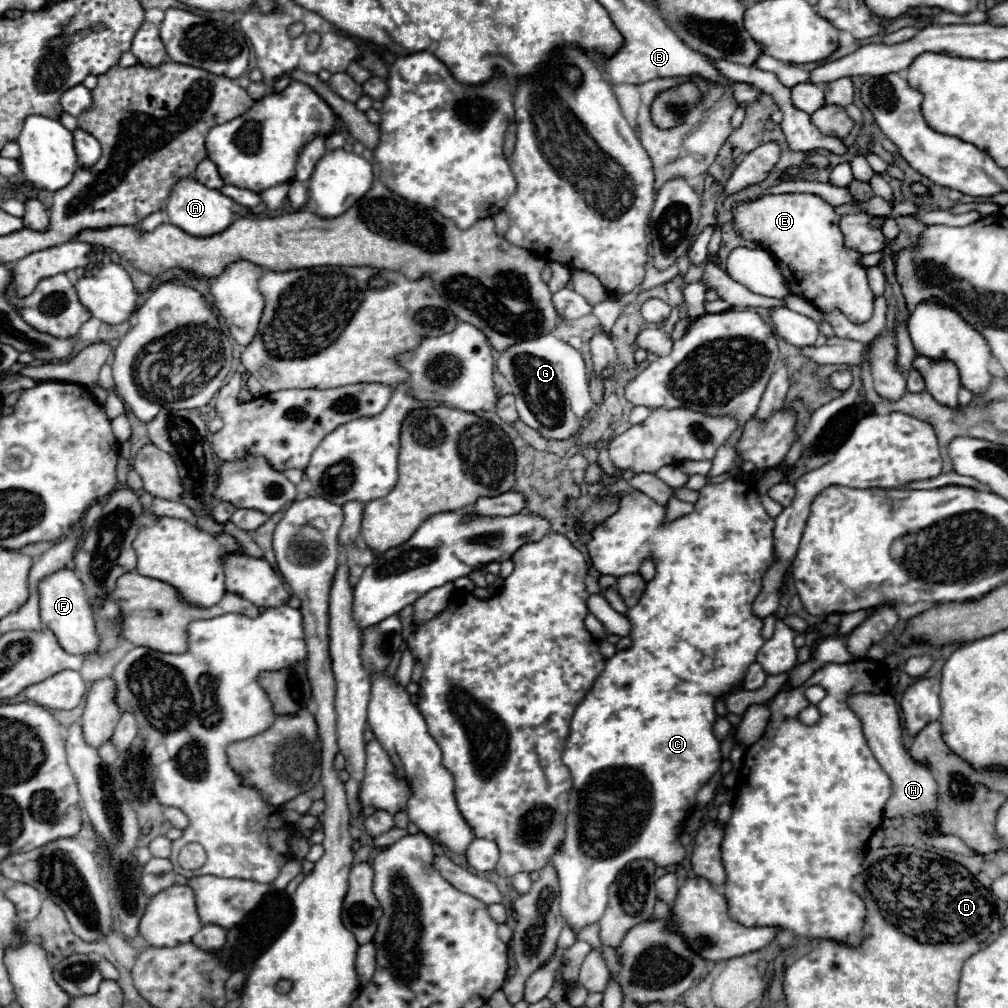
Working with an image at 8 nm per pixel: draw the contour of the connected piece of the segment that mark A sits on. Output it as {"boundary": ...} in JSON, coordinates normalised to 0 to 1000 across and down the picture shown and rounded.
{"boundary":[[[193,177],[176,179],[168,190],[165,203],[164,208],[168,212],[170,221],[162,222],[174,222],[180,228],[188,230],[189,234],[211,234],[215,230],[221,230],[229,222],[229,214],[231,214],[231,210],[229,210],[231,198],[227,198],[227,194],[219,192],[217,188],[209,188],[209,187],[201,185]]]}

